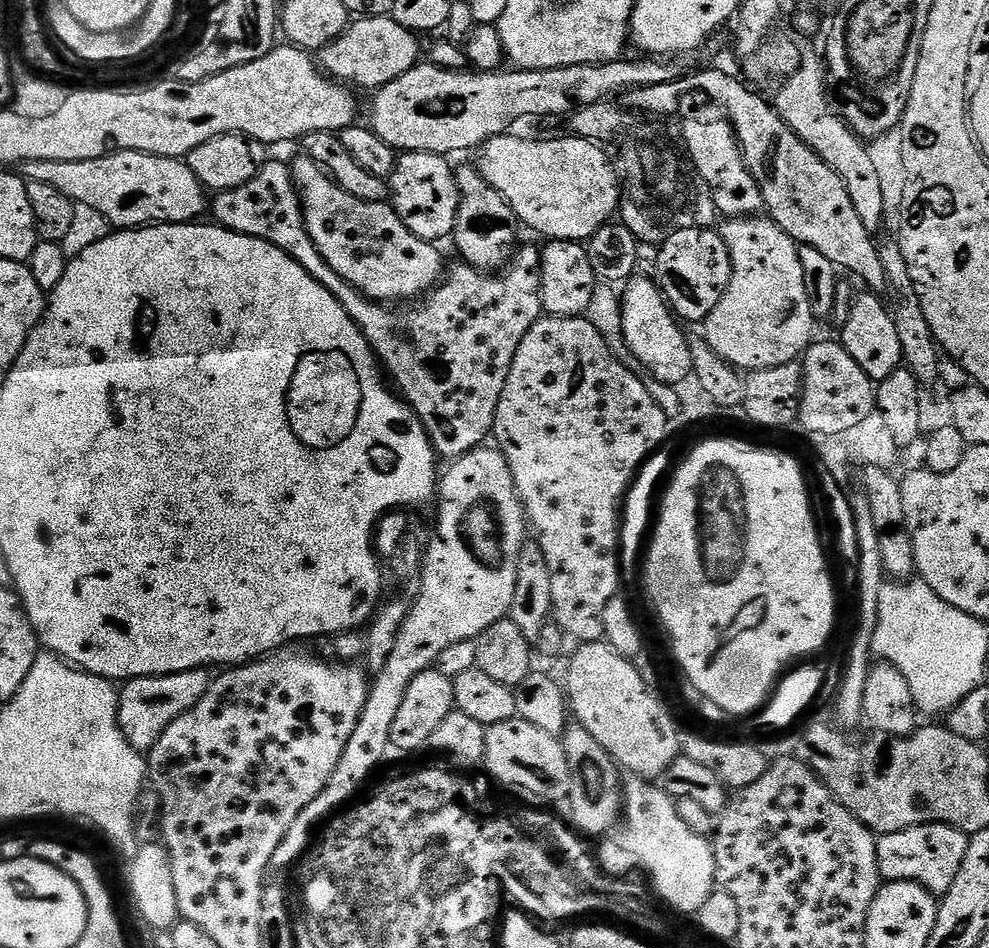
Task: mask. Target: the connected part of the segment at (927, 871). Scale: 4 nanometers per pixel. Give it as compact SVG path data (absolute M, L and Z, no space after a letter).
M919 824L894 834L880 836L876 841L878 866L885 881L905 880L921 884L933 896L943 897L954 886L962 858L966 858L969 833L959 832L948 824Z

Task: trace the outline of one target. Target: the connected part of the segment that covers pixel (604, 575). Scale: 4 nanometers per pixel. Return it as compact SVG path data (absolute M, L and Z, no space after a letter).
M541 315L539 320L530 326L526 338L518 346L514 354L514 362L510 366L510 374L506 378L506 386L502 398L498 402L496 411L496 426L494 440L502 446L505 458L512 471L516 483L516 491L524 501L524 510L531 527L534 529L535 539L540 545L542 554L546 554L546 566L550 566L550 598L552 599L551 619L561 627L565 636L574 637L580 644L595 644L604 640L604 611L611 600L617 599L620 588L620 570L622 560L618 555L618 541L621 539L622 529L622 501L633 483L638 462L644 454L645 448L651 448L661 438L664 427L670 423L655 398L650 394L647 383L639 380L622 361L616 356L603 334L586 318L578 316L549 316Z

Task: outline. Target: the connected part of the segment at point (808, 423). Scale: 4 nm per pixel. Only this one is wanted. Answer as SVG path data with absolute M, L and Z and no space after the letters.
M839 341L811 343L802 358L804 391L800 411L805 433L836 435L877 413L876 386Z

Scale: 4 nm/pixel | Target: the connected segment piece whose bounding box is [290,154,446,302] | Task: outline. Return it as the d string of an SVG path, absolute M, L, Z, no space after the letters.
M306 154L301 155L301 160L291 161L290 167L314 246L324 261L357 292L373 302L412 302L441 283L446 267L436 249L439 247L418 239L400 221L391 203L375 204L354 198L339 188L335 180Z

